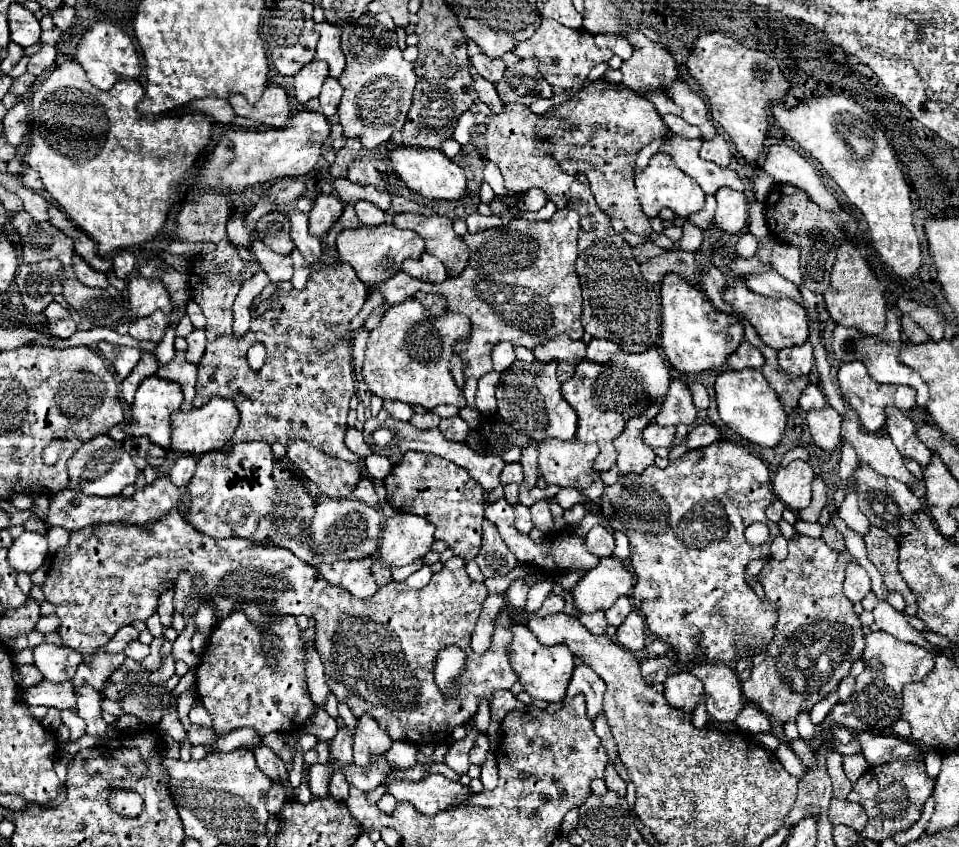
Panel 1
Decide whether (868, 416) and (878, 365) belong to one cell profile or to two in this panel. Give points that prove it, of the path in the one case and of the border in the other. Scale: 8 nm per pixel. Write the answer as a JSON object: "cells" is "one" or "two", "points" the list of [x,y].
{"cells":"two","points":[[839,363],[861,361],[866,366],[869,376],[875,382],[879,384],[910,386],[917,391],[916,405]]}

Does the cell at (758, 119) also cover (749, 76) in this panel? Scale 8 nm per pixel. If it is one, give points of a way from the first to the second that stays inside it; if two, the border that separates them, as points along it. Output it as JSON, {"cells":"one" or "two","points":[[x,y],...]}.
{"cells":"one","points":[[737,99]]}

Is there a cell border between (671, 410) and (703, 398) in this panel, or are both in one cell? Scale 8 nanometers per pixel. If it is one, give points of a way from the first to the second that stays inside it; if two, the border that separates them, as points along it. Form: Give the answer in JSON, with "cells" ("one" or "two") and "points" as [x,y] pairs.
{"cells":"two","points":[[688,384],[688,389],[691,391],[693,402],[695,403],[695,406],[698,409]]}

